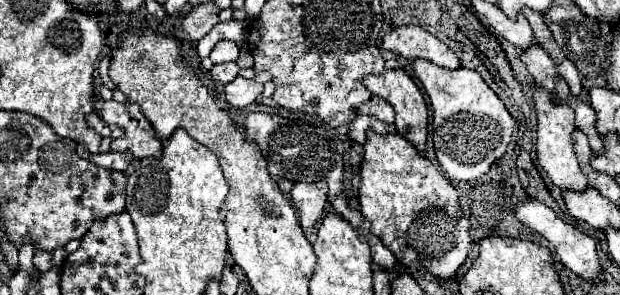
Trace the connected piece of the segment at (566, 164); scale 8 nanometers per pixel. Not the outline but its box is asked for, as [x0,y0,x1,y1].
[534,89,588,191]

